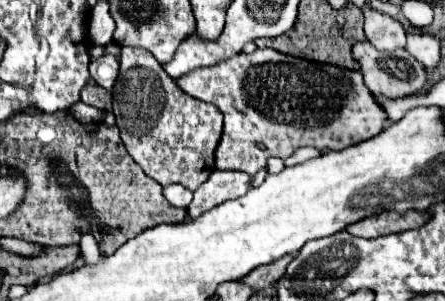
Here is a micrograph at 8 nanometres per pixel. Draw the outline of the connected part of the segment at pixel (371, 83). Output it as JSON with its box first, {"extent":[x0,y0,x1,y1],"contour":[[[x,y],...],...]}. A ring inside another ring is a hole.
{"extent":[353,42,427,100],"contour":[[[357,42],[353,46],[353,58],[361,62],[361,72],[363,72],[365,84],[375,94],[377,100],[407,98],[407,96],[421,92],[423,86],[427,84],[425,66],[417,58],[409,56],[409,52],[405,52],[405,50],[397,50],[393,54],[383,54],[375,46],[371,46],[371,42]]]}

